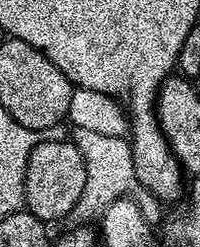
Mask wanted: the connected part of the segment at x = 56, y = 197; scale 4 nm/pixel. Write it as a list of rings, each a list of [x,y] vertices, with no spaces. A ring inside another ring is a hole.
[[[39,139],[38,145],[28,158],[28,170],[24,178],[25,211],[31,212],[43,222],[65,221],[68,212],[80,200],[84,191],[84,182],[84,158],[81,157],[80,150],[74,145],[73,139]]]

